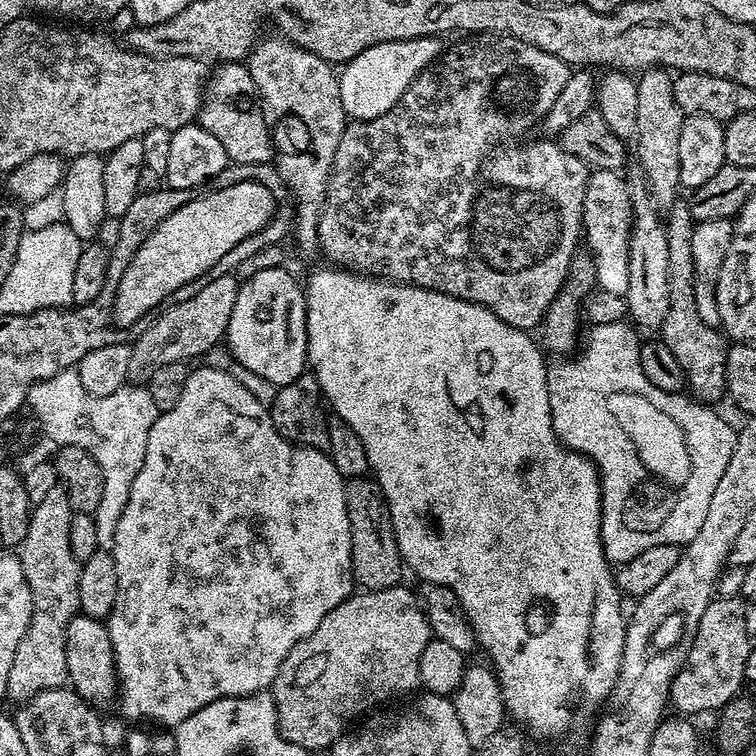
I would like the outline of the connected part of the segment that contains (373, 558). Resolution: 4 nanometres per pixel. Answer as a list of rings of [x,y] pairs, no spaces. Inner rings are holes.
[[[367,475],[353,476],[344,485],[346,514],[350,518],[352,539],[352,578],[361,589],[373,592],[397,587],[406,573],[406,565],[394,534],[388,500],[376,485],[375,479]]]

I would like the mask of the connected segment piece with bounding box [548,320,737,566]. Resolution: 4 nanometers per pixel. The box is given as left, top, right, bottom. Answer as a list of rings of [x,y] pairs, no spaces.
[[[624,320],[595,325],[587,329],[586,339],[575,358],[556,358],[553,359],[556,361],[551,361],[548,364],[548,393],[550,394],[552,429],[556,431],[556,437],[560,439],[565,448],[570,448],[573,452],[580,452],[583,456],[589,457],[600,472],[600,541],[604,543],[605,557],[611,563],[613,560],[613,565],[616,566],[625,564],[627,560],[633,560],[638,554],[642,554],[642,550],[650,550],[650,546],[662,546],[663,544],[683,546],[692,541],[694,534],[698,534],[698,530],[702,530],[702,522],[706,522],[706,510],[710,510],[710,498],[714,498],[714,489],[722,479],[722,470],[726,470],[726,462],[730,462],[730,454],[734,454],[736,445],[737,429],[731,428],[712,409],[715,407],[704,402],[697,402],[687,395],[684,397],[684,394],[658,390],[658,386],[654,386],[654,382],[650,382],[650,378],[646,378],[646,374],[642,374],[641,343],[641,333],[631,323]]]

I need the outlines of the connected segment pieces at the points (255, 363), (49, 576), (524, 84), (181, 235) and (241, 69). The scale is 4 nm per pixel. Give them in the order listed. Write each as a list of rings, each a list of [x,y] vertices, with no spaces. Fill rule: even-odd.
[[[260,268],[247,281],[241,283],[234,298],[234,314],[230,314],[227,351],[232,353],[235,363],[241,364],[250,374],[266,378],[266,382],[289,384],[294,378],[305,375],[308,362],[308,335],[306,334],[306,306],[304,305],[304,288],[284,268]]]
[[[57,486],[42,498],[32,509],[32,517],[26,530],[26,538],[20,543],[18,555],[22,562],[22,570],[30,574],[32,582],[32,617],[30,626],[18,642],[18,650],[14,652],[14,662],[10,666],[10,682],[8,683],[9,701],[23,702],[34,698],[39,692],[51,688],[63,688],[68,684],[66,670],[66,626],[80,612],[78,602],[78,578],[80,577],[81,561],[74,558],[70,551],[70,518],[73,516],[70,498],[64,493],[63,487]]]
[[[472,34],[460,41],[452,49],[445,51],[440,59],[433,60],[414,78],[414,82],[402,94],[402,98],[386,114],[369,120],[352,120],[345,123],[342,138],[338,138],[338,150],[334,150],[332,173],[328,179],[328,195],[324,198],[324,209],[320,211],[318,222],[319,251],[329,256],[333,265],[349,272],[374,276],[382,280],[395,280],[397,284],[413,284],[419,288],[438,290],[444,296],[462,298],[467,304],[480,304],[489,308],[502,322],[515,328],[532,330],[539,325],[548,313],[548,307],[560,293],[572,261],[578,255],[578,245],[582,236],[568,236],[560,248],[536,248],[536,230],[540,226],[556,226],[560,216],[560,206],[564,216],[578,212],[578,202],[584,202],[589,167],[574,154],[566,154],[548,138],[539,138],[533,144],[519,144],[516,139],[524,136],[528,128],[535,129],[540,124],[536,118],[536,92],[528,84],[528,72],[536,72],[538,46],[530,46],[518,38],[497,36],[495,34]]]
[[[253,180],[235,183],[234,186],[220,189],[211,189],[207,192],[209,193],[204,196],[194,196],[190,202],[179,207],[174,214],[170,214],[169,218],[164,219],[154,231],[149,232],[142,246],[119,273],[120,278],[114,292],[112,308],[110,304],[110,320],[115,327],[129,330],[128,328],[156,306],[161,307],[166,301],[169,301],[172,298],[170,296],[180,288],[194,281],[197,283],[211,273],[213,266],[223,255],[228,254],[238,242],[263,231],[275,217],[276,194]]]
[[[220,62],[215,65],[209,75],[200,101],[200,115],[198,123],[201,128],[210,130],[214,138],[218,138],[222,150],[226,150],[229,161],[234,164],[267,164],[273,159],[272,134],[264,117],[264,105],[260,103],[260,93],[256,90],[256,83],[250,74],[247,63]]]

